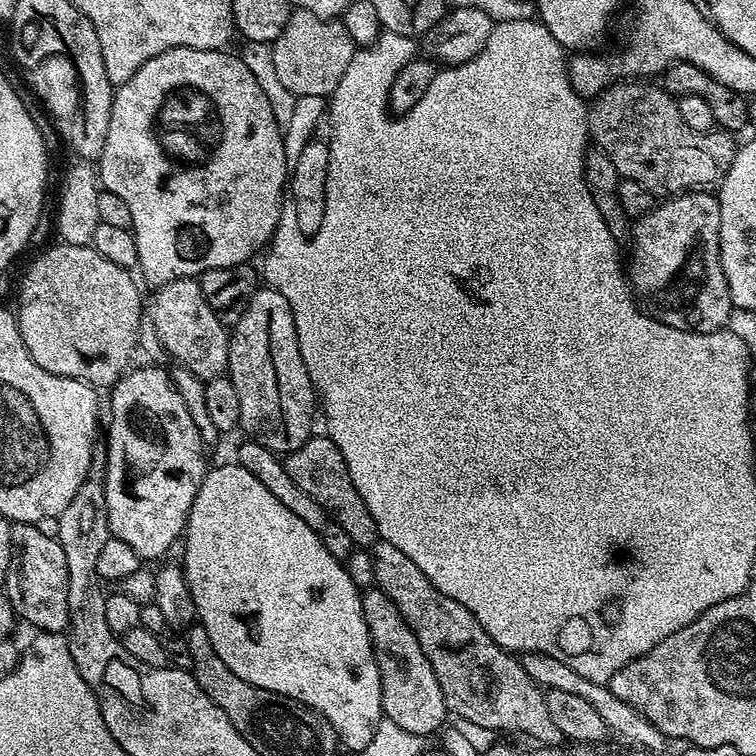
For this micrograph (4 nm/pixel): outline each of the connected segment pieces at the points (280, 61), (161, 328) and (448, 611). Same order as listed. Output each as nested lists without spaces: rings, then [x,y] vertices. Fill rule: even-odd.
[[[303,10],[293,11],[288,17],[282,34],[271,43],[275,73],[286,90],[293,95],[320,95],[331,97],[332,91],[342,82],[346,66],[358,51],[357,44],[350,38],[346,26],[336,18],[310,14]]]
[[[177,276],[174,282],[166,282],[155,289],[156,297],[152,300],[152,328],[160,339],[160,344],[189,372],[197,376],[200,382],[213,380],[216,376],[225,375],[228,371],[229,329],[220,320],[220,315],[210,310],[210,302],[200,289],[199,279],[191,276]]]
[[[377,539],[370,551],[376,575],[375,587],[381,588],[386,598],[398,606],[408,631],[414,634],[418,646],[422,646],[422,654],[426,654],[434,678],[438,678],[445,709],[451,715],[453,712],[480,728],[493,728],[496,732],[521,732],[540,746],[565,743],[558,726],[550,722],[544,692],[532,681],[530,674],[522,670],[513,653],[499,648],[486,635],[478,618],[474,618],[462,602],[446,598],[446,594],[434,587],[430,578],[426,578],[426,574],[422,574],[398,546]]]

